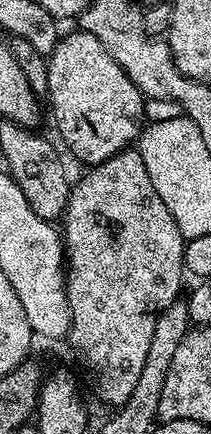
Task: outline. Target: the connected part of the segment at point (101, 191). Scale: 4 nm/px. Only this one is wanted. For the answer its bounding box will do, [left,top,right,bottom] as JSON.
[61,146,185,410]

